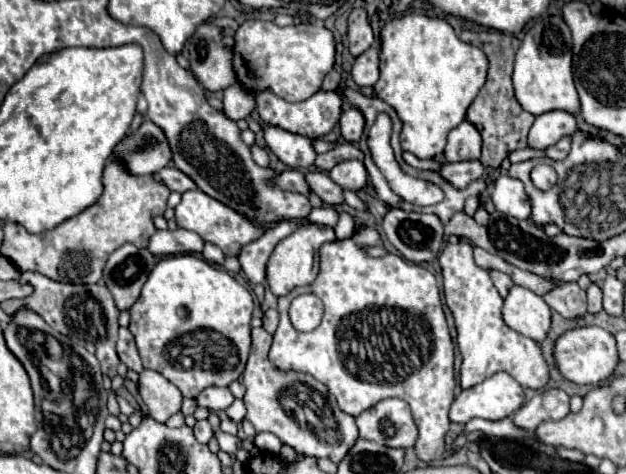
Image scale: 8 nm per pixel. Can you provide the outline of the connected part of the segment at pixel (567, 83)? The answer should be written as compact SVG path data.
M543 16L535 20L515 54L515 70L513 70L515 98L525 112L533 116L551 110L579 114L579 96L573 84L571 58L573 58L571 32L565 20L561 16Z

